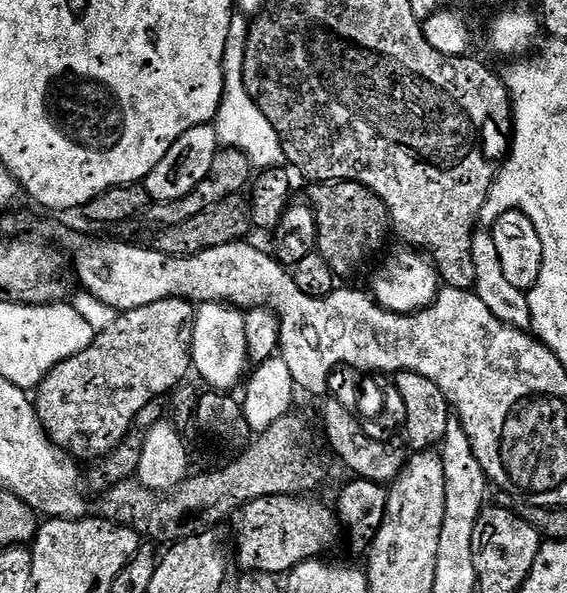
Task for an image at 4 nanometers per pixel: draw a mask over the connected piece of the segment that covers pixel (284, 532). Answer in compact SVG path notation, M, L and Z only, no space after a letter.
M273 495L240 508L233 523L238 530L238 563L243 572L263 571L282 577L304 560L319 558L325 547L333 545L340 520L331 504L329 507L314 498L318 497Z

